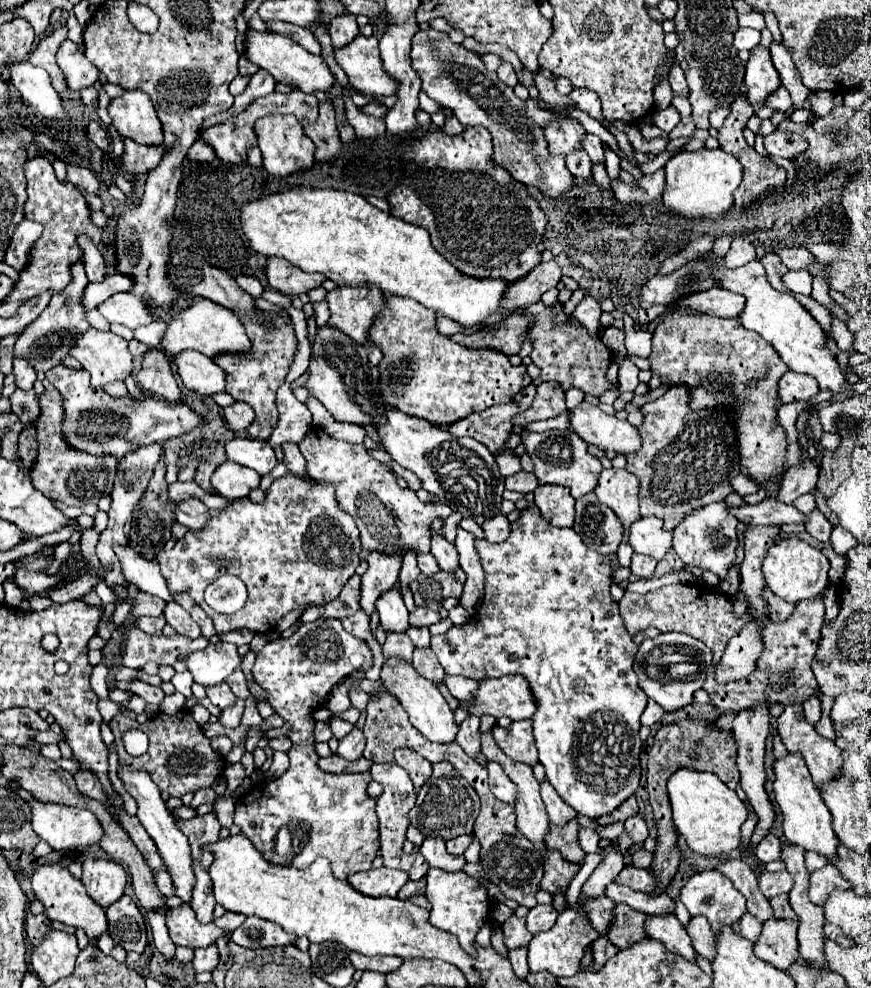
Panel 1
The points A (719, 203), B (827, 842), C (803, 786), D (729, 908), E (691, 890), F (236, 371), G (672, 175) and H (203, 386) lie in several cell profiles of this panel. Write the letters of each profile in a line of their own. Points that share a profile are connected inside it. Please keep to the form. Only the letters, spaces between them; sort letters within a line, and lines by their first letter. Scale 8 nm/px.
A G
B C
D E
F
H

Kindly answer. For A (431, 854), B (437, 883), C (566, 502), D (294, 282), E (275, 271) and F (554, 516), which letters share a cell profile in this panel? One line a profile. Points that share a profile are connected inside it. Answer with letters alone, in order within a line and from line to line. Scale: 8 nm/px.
A
B
C F
D E

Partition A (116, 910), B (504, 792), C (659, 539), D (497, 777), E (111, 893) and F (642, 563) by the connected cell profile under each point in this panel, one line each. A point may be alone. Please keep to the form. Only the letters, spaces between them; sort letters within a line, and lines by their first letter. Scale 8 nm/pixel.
A
B D
C
E
F

